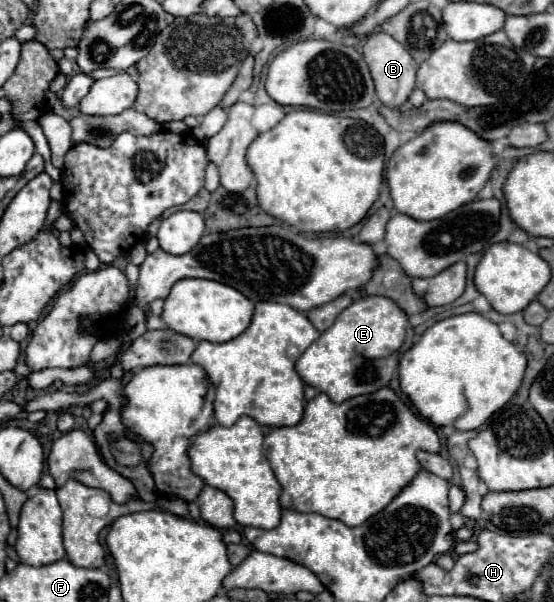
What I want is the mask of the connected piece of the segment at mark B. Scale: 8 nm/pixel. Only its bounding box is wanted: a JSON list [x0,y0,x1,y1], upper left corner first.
[363,31,417,107]

